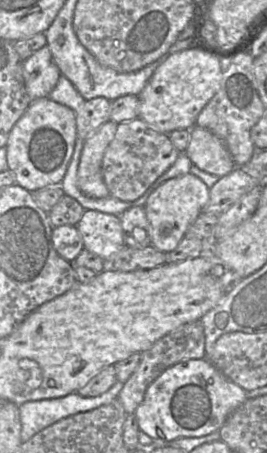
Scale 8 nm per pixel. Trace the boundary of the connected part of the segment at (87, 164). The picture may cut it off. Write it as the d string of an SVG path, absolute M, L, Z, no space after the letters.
M107 121L91 133L83 143L77 172L77 185L82 193L92 198L110 196L102 176L105 150L115 137L118 123Z

